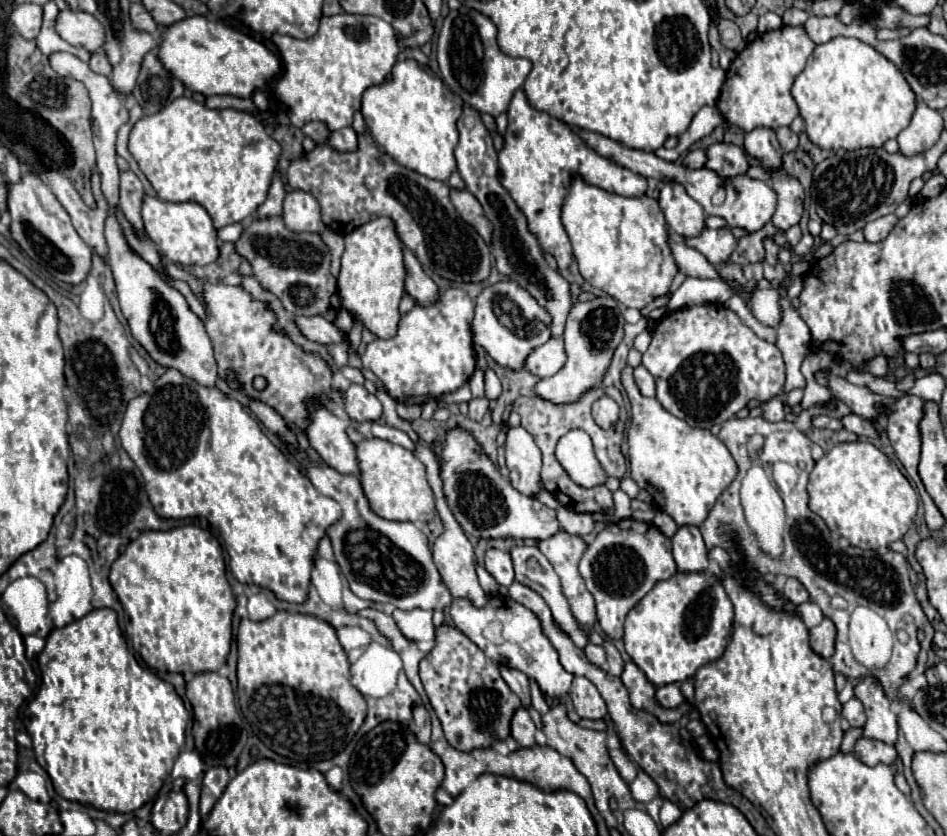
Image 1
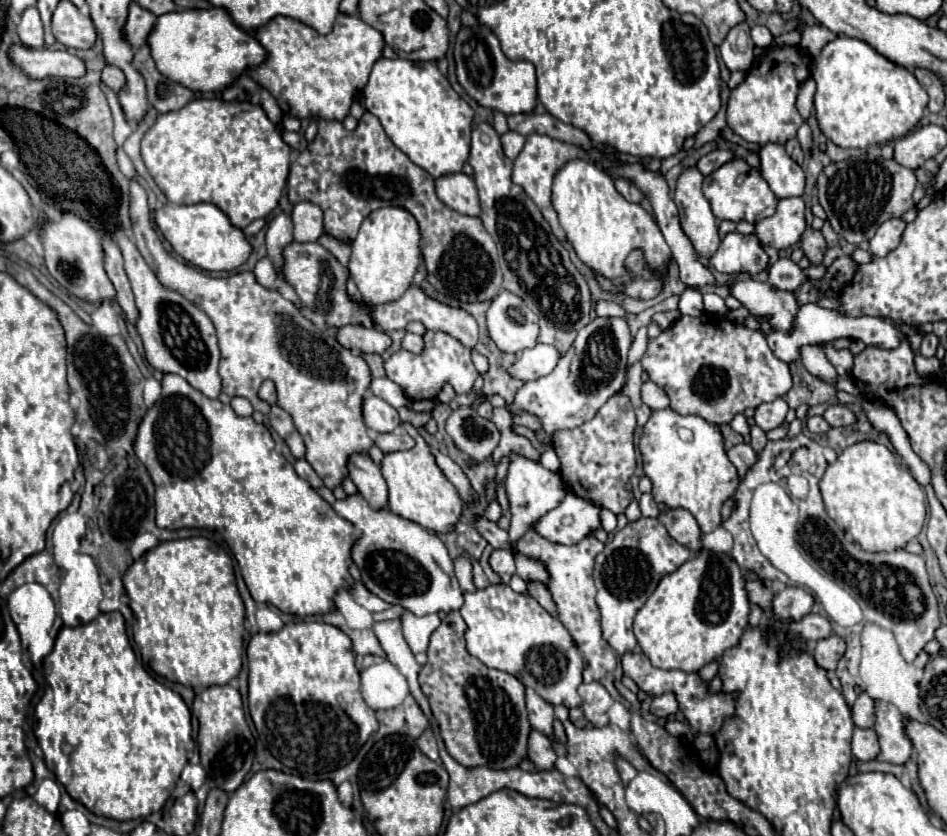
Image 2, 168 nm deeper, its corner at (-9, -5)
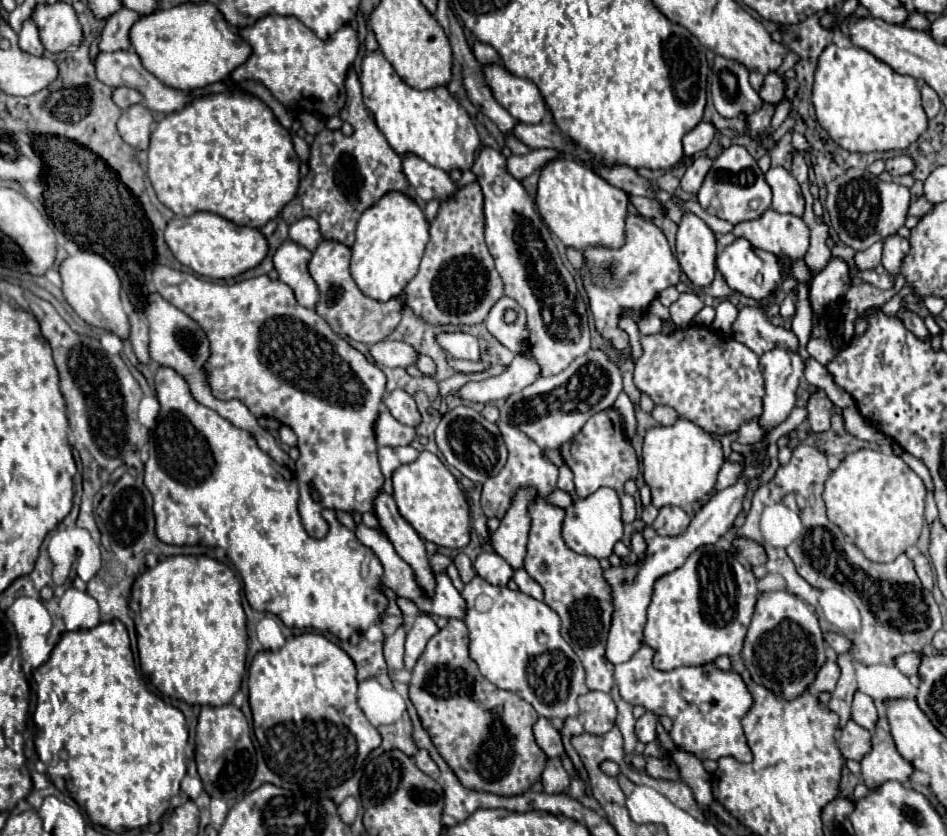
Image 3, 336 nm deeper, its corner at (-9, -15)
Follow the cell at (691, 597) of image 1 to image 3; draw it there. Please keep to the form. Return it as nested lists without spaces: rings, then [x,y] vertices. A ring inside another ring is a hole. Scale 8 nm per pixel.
[[[716,544],[696,548],[680,568],[660,576],[654,582],[652,602],[648,606],[648,622],[644,626],[644,642],[656,650],[654,666],[658,670],[672,670],[678,666],[708,664],[724,654],[732,658],[738,656],[750,618],[754,614],[756,598],[756,576],[748,566],[740,562],[736,554],[732,554],[730,550],[722,550]]]

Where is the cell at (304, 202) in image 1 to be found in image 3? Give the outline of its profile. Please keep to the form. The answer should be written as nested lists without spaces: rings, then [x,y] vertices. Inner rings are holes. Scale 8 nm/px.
[[[302,218],[302,220],[296,220],[292,226],[290,226],[290,240],[296,242],[298,246],[304,246],[308,250],[314,250],[320,240],[322,240],[322,234],[320,234],[320,226],[316,224],[316,220],[312,218]]]

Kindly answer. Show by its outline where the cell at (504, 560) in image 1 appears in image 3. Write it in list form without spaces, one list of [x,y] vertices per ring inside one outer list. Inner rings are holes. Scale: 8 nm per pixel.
[[[482,552],[474,560],[474,568],[476,568],[478,576],[482,576],[484,580],[488,580],[490,584],[496,584],[496,586],[506,586],[514,574],[514,570],[508,566],[508,562],[494,552]]]

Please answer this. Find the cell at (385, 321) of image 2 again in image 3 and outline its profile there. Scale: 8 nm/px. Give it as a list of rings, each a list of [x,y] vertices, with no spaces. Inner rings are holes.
[[[464,332],[440,334],[440,336],[438,336],[438,344],[440,344],[452,358],[472,360],[472,362],[478,362],[478,360],[480,360],[478,340],[476,340],[476,336],[472,336],[472,334],[464,334]]]

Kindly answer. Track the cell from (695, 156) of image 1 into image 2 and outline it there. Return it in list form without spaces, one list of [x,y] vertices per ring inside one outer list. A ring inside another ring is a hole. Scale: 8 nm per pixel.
[[[696,166],[684,170],[676,182],[674,202],[680,212],[684,234],[690,238],[702,258],[710,258],[720,246],[720,236],[716,218],[702,194],[703,180],[704,176]]]

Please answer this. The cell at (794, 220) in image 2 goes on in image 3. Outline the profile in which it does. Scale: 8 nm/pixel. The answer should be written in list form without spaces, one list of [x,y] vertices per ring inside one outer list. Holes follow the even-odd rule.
[[[766,210],[754,220],[734,226],[736,238],[746,238],[752,246],[772,252],[778,258],[804,258],[810,244],[810,230],[802,218]]]

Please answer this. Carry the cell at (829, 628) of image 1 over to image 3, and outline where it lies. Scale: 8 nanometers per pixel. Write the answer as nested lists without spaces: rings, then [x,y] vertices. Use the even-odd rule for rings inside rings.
[[[828,660],[828,662],[820,668],[820,672],[818,672],[812,688],[814,688],[816,692],[832,692],[832,690],[836,688],[838,678],[840,678],[840,668],[838,668],[838,664],[832,662],[832,660]]]

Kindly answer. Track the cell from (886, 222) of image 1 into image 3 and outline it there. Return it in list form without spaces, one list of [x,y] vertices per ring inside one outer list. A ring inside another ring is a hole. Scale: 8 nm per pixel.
[[[892,234],[884,242],[884,252],[882,252],[882,266],[886,268],[888,274],[896,276],[900,272],[900,266],[910,250],[910,242],[898,234]]]

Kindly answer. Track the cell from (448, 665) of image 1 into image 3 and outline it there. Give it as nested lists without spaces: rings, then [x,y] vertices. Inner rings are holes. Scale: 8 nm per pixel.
[[[450,620],[446,628],[432,636],[432,640],[426,644],[422,656],[418,658],[412,670],[412,678],[408,682],[408,696],[420,716],[424,730],[430,734],[438,754],[446,760],[446,764],[452,768],[452,772],[456,774],[460,784],[464,784],[464,788],[472,788],[476,792],[490,792],[498,796],[524,794],[526,790],[530,790],[532,784],[540,780],[548,760],[544,750],[536,744],[532,732],[538,714],[520,696],[496,688],[480,674],[476,662],[470,658],[468,642],[468,628],[462,620]]]

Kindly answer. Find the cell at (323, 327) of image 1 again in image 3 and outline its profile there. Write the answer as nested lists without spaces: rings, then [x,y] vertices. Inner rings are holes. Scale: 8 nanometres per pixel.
[[[382,340],[380,344],[370,346],[370,354],[380,366],[400,366],[400,368],[414,366],[420,356],[414,350],[414,346],[396,340]]]

